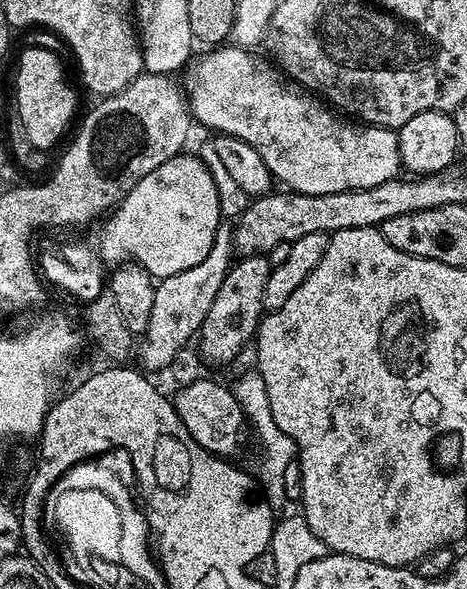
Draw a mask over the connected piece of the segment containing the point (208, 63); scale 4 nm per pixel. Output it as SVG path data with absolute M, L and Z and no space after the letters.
M219 45L208 51L211 52L200 59L198 56L185 71L185 95L194 122L204 123L220 135L241 137L241 141L253 145L253 149L261 153L265 165L269 165L272 176L284 183L284 188L299 191L302 195L341 193L353 189L373 189L373 185L381 185L400 174L403 162L399 137L392 128L356 125L348 121L312 92L288 81L274 62L266 63L261 56L255 55L259 53L254 50Z

